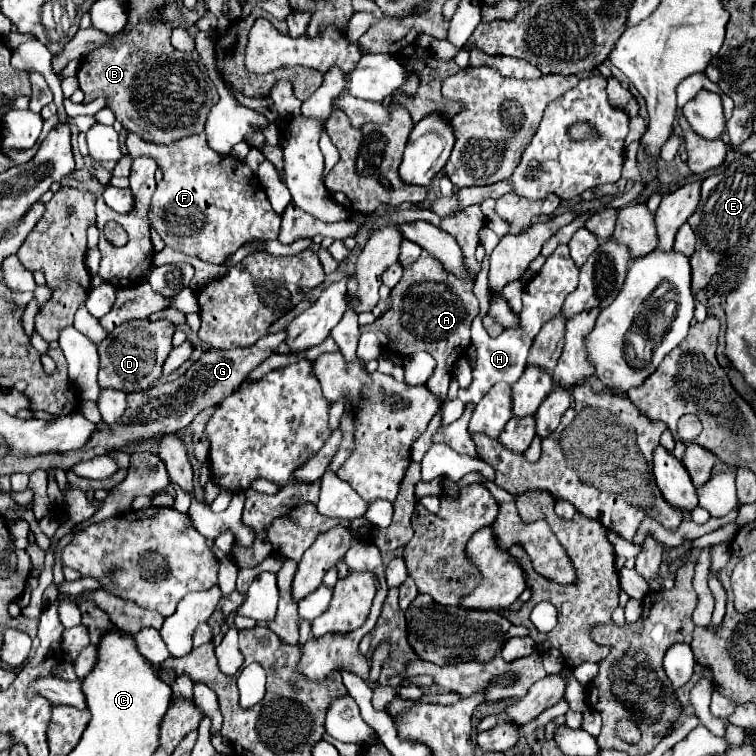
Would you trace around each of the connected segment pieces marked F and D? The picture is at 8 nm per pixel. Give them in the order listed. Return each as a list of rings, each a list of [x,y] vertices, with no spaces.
[[[129,133],[127,149],[131,157],[141,157],[141,155],[155,157],[157,165],[163,171],[163,179],[151,199],[149,221],[151,221],[151,227],[161,235],[167,247],[177,249],[185,255],[195,255],[207,263],[223,265],[229,255],[233,255],[241,245],[249,241],[277,239],[281,217],[271,209],[271,203],[265,191],[261,189],[255,173],[233,155],[223,155],[223,153],[219,155],[217,151],[209,149],[205,141],[205,133],[183,137],[181,141],[175,141],[173,145],[157,145],[137,137],[135,133]]]
[[[165,319],[125,321],[117,329],[113,329],[109,337],[105,337],[99,343],[99,357],[101,357],[99,385],[119,391],[127,387],[127,393],[147,391],[149,387],[153,387],[153,383],[161,377],[163,363],[171,351],[173,333],[175,333],[175,325]]]

